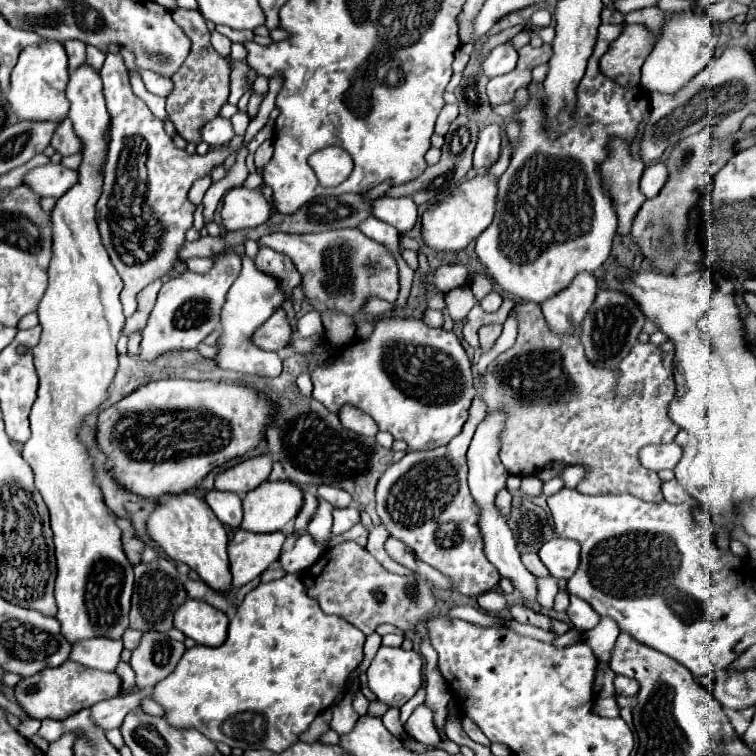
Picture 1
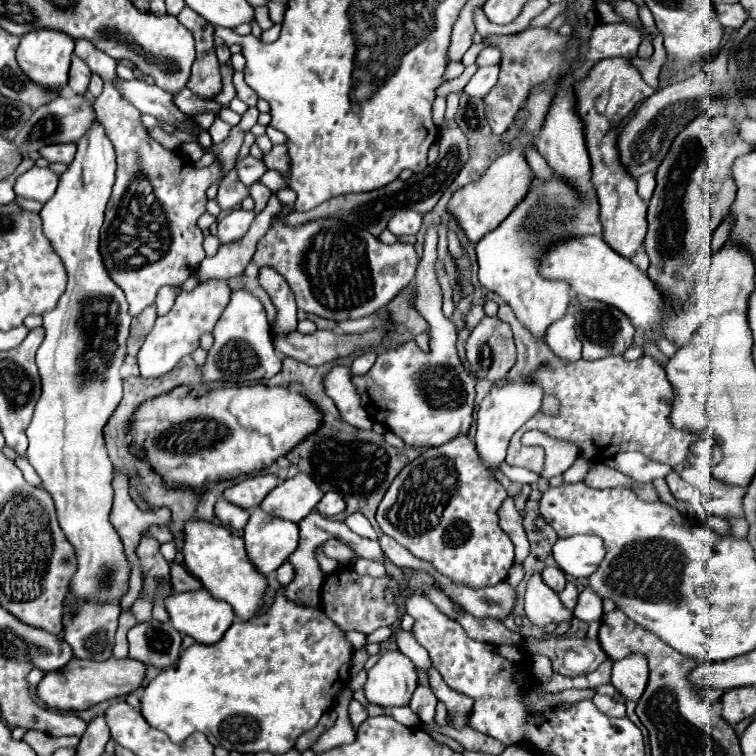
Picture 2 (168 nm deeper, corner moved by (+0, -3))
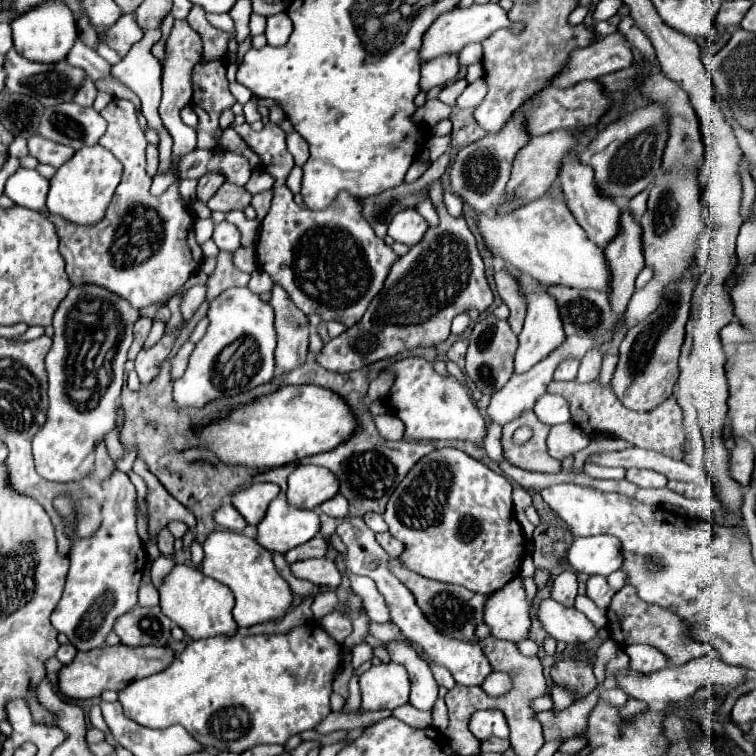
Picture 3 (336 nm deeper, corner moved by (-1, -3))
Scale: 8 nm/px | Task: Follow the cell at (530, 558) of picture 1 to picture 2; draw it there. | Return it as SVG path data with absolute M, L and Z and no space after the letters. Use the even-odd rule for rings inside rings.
M544 567L542 569L542 579L556 593L560 593L564 589L564 583L566 583L566 575L558 567Z

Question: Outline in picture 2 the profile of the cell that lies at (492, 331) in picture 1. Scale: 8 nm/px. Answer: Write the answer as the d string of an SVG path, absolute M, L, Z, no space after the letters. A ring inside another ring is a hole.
M484 317L470 333L466 359L478 379L488 379L492 383L504 379L516 361L516 347L508 324L498 317Z

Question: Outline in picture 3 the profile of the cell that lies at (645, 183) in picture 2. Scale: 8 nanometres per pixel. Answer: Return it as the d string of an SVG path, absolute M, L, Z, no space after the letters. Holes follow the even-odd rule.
M643 191L641 195L635 195L635 197L627 203L627 209L629 209L629 213L631 213L635 219L641 219L641 215L645 213L647 197L649 197L649 193L647 193L647 191Z

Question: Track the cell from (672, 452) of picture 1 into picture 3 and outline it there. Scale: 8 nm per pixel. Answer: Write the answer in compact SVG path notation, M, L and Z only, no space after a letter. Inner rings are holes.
M627 469L627 481L639 487L665 487L667 477L649 469Z

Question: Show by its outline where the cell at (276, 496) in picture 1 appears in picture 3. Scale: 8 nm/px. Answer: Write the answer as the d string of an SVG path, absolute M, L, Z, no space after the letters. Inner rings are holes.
M299 465L289 477L287 499L297 507L315 509L339 493L339 479L325 467Z

